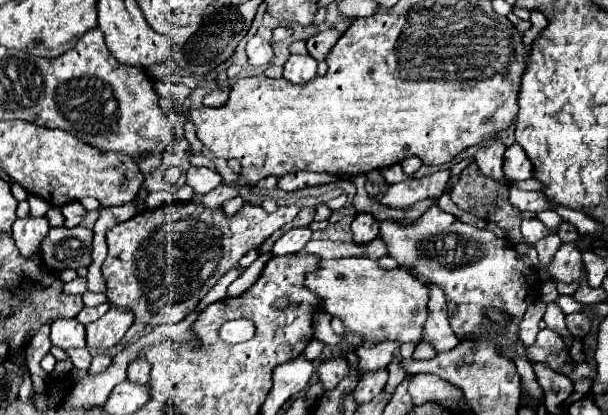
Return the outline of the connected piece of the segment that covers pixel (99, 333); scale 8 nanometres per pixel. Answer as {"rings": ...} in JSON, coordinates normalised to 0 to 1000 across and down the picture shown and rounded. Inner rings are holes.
{"rings":[[[181,740],[181,749],[174,759],[158,769],[155,778],[141,783],[141,827],[145,827],[145,836],[178,841],[201,822],[204,802],[214,793],[217,778],[220,778],[217,754],[211,754],[207,745]]]}

